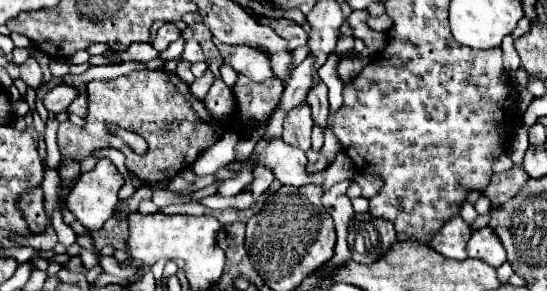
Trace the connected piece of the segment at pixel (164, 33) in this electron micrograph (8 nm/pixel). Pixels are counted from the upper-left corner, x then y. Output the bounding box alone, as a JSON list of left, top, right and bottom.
[153,23,181,51]

